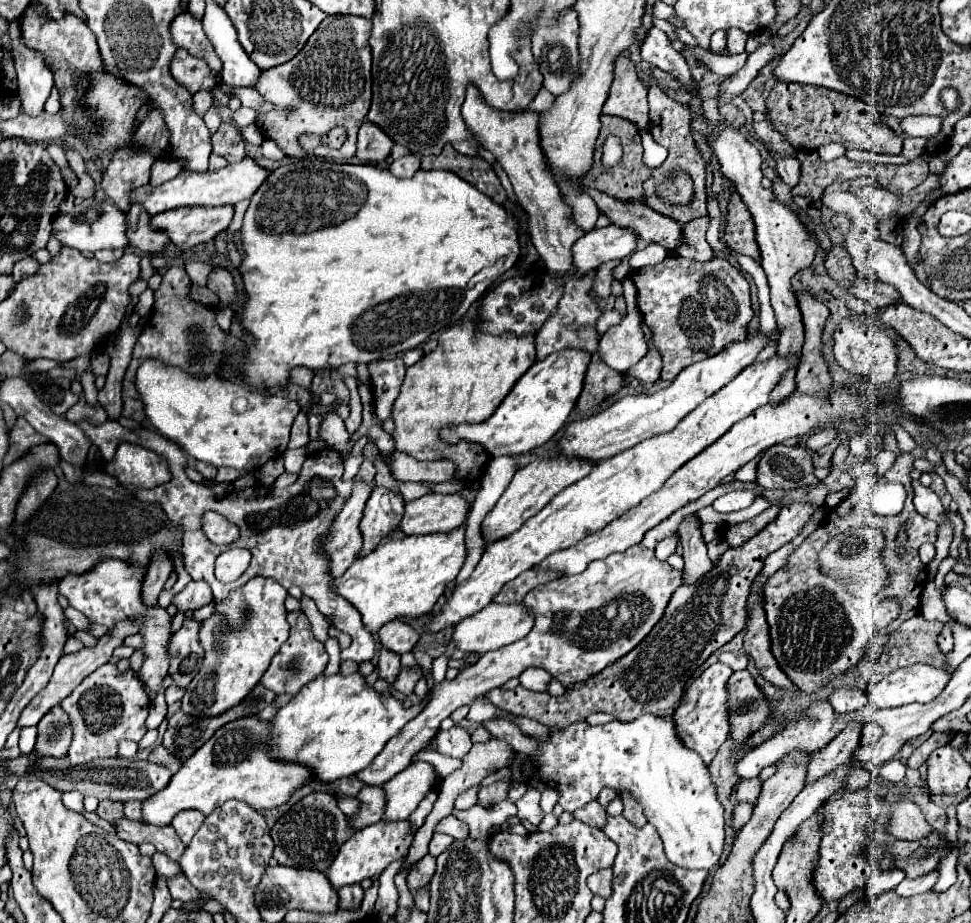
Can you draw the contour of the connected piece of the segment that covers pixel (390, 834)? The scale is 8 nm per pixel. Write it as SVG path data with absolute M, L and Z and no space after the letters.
M408 819L404 821L378 821L374 825L368 825L360 829L356 835L352 835L338 851L336 859L332 861L328 873L330 883L334 889L340 889L342 885L348 883L360 883L366 877L376 877L380 875L392 861L404 859L408 855L408 849L414 841L414 827Z

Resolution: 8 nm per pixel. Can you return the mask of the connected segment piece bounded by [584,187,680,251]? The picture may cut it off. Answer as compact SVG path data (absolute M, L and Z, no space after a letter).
M584 187L584 191L594 199L600 213L606 215L610 219L610 223L624 225L624 227L632 229L644 241L656 241L670 251L680 245L680 223L678 221L656 213L648 205L620 203L620 201L616 201L596 189L592 191L588 187Z

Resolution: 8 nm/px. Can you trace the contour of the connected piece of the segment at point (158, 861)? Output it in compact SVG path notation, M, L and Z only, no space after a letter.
M156 853L156 855L152 857L152 863L154 863L154 867L156 867L158 877L164 877L166 881L170 881L172 877L176 877L176 875L182 873L180 865L178 865L178 863L172 863L172 861L170 861L166 855L162 855L162 853Z

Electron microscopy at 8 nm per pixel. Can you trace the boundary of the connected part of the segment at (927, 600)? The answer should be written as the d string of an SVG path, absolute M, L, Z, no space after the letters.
M927 582L924 587L921 596L920 613L928 621L953 622L942 601L941 591L935 587L934 582Z

